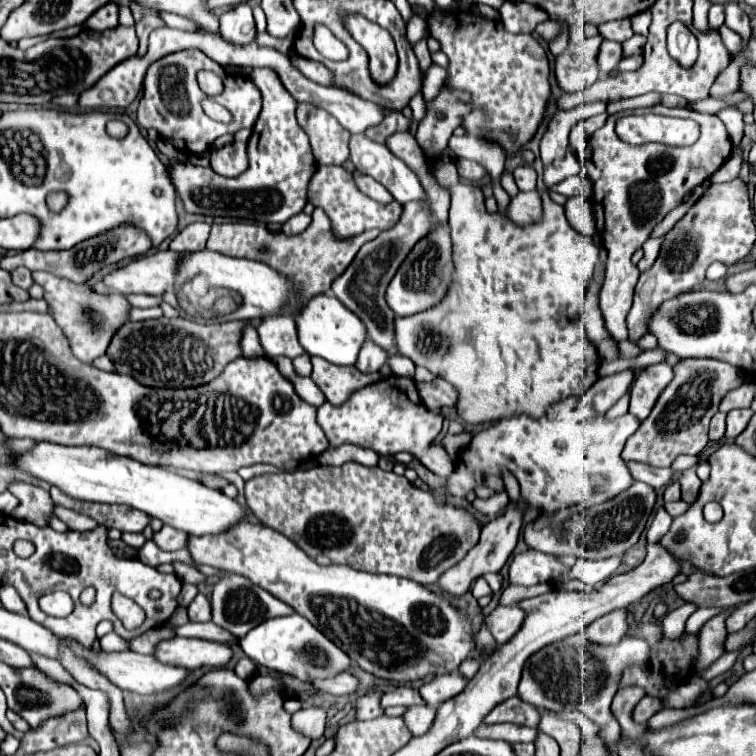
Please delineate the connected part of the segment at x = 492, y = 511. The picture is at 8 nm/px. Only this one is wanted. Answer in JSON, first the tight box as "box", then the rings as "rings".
{"box":[473,493,509,521],"rings":[[[495,493],[491,499],[483,501],[483,499],[475,499],[473,501],[473,507],[475,511],[479,511],[481,515],[485,515],[489,521],[499,517],[503,510],[509,505],[509,499],[507,499],[507,493]]]}

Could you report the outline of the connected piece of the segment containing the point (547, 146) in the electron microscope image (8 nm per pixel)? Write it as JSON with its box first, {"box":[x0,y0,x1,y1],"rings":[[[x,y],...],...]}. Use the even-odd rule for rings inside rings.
{"box":[541,107,579,165],"rings":[[[577,107],[569,111],[559,111],[551,119],[549,129],[541,139],[541,159],[545,165],[551,163],[555,157],[565,157],[569,149],[569,133],[577,121],[579,121]]]}

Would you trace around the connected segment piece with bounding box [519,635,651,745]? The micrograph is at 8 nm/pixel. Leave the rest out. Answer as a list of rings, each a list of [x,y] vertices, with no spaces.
[[[573,635],[559,643],[551,643],[551,647],[543,647],[543,651],[535,653],[523,669],[519,697],[525,703],[531,703],[533,707],[543,707],[549,711],[579,709],[599,727],[599,737],[615,745],[621,737],[621,727],[611,715],[611,701],[619,689],[621,671],[631,663],[647,659],[651,655],[651,645],[645,639],[637,637],[625,637],[623,643],[615,647],[599,647],[579,639],[583,637]]]

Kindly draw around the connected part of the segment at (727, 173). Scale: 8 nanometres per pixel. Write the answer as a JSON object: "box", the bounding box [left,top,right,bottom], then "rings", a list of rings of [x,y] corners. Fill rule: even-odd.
{"box":[711,143,743,183],"rings":[[[737,143],[735,147],[737,155],[731,156],[711,177],[711,183],[724,183],[731,181],[739,176],[741,164],[743,162],[743,147]]]}

